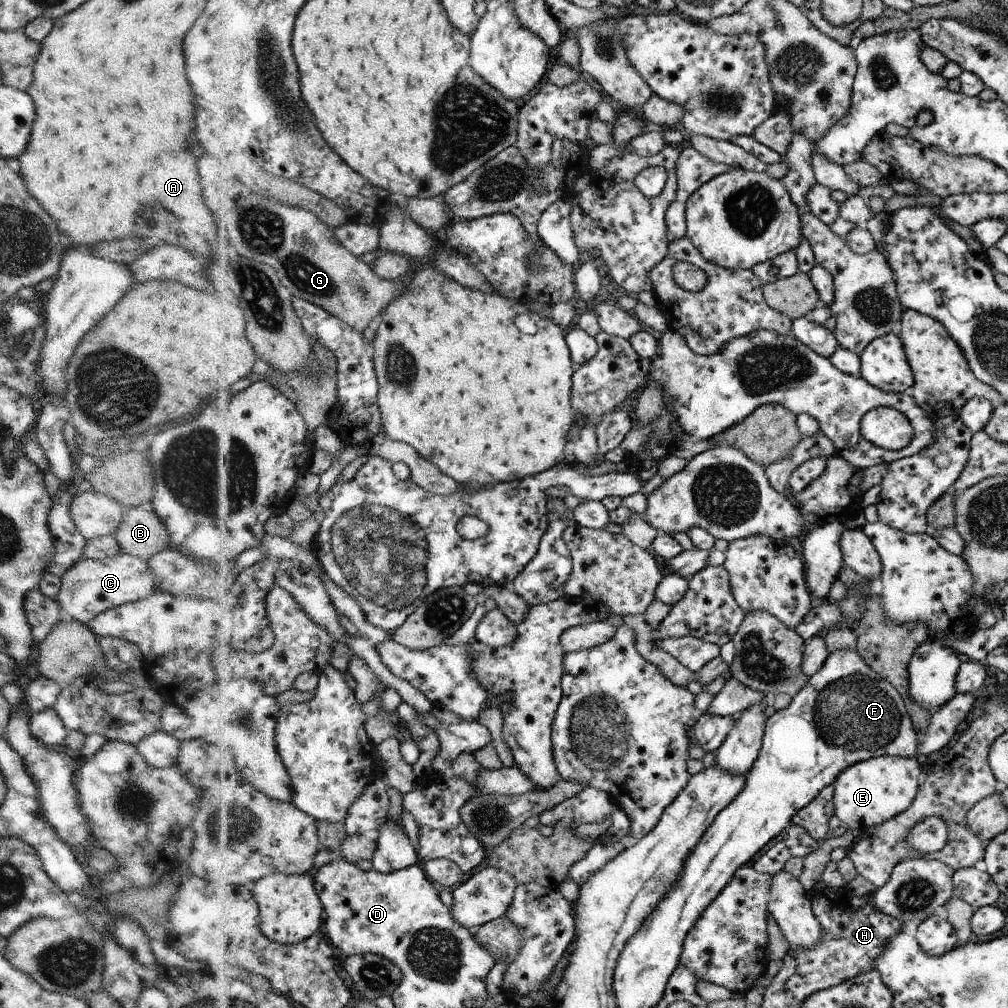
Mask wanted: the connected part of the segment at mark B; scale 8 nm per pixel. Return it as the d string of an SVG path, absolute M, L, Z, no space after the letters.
M136 507L125 509L122 522L113 534L120 550L144 560L169 547L168 531L156 512Z

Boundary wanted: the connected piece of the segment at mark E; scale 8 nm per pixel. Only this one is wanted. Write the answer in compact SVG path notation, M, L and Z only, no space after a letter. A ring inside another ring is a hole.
M886 755L849 766L833 782L836 816L854 830L881 825L908 809L916 800L922 766L916 758Z

